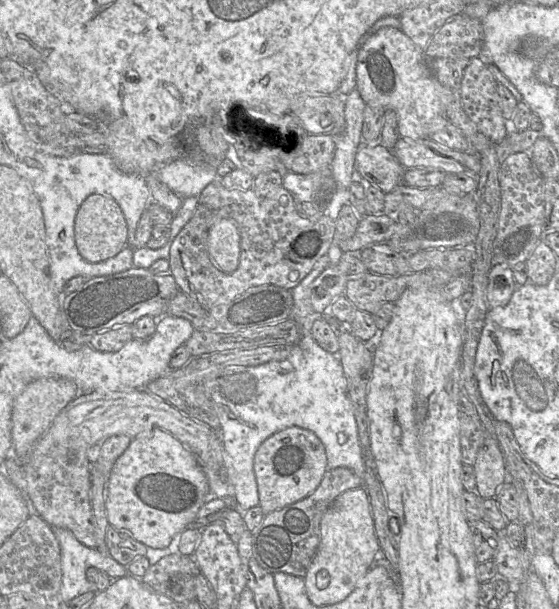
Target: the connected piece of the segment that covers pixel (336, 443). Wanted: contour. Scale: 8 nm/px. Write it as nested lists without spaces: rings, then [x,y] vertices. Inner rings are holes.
[[[323,255],[314,265],[311,272],[296,286],[291,290],[294,307],[289,319],[293,319],[297,322],[301,329],[301,339],[300,341],[294,345],[291,353],[289,356],[282,361],[270,361],[264,364],[260,364],[258,366],[242,366],[242,365],[230,365],[223,368],[219,373],[215,375],[214,378],[210,379],[205,383],[205,394],[210,398],[212,401],[214,408],[217,412],[221,428],[220,428],[220,438],[223,442],[225,453],[224,453],[224,461],[225,461],[225,472],[226,472],[226,480],[232,486],[232,495],[234,495],[236,505],[238,509],[242,512],[249,510],[252,507],[260,506],[260,499],[258,493],[258,485],[257,480],[254,472],[254,457],[256,451],[258,450],[259,446],[270,436],[273,434],[284,430],[289,427],[298,426],[307,430],[312,431],[317,435],[317,437],[323,443],[326,455],[327,455],[327,465],[329,469],[338,468],[338,467],[345,467],[354,471],[360,478],[363,479],[364,484],[364,476],[366,472],[366,457],[364,457],[363,449],[360,444],[359,435],[358,435],[358,426],[354,416],[353,405],[350,401],[348,396],[348,385],[347,380],[344,375],[343,367],[340,363],[338,355],[332,354],[324,350],[313,338],[311,333],[312,324],[316,319],[322,316],[320,313],[316,313],[311,305],[310,302],[310,285],[311,283],[327,268],[330,266],[330,258],[327,255]]]

